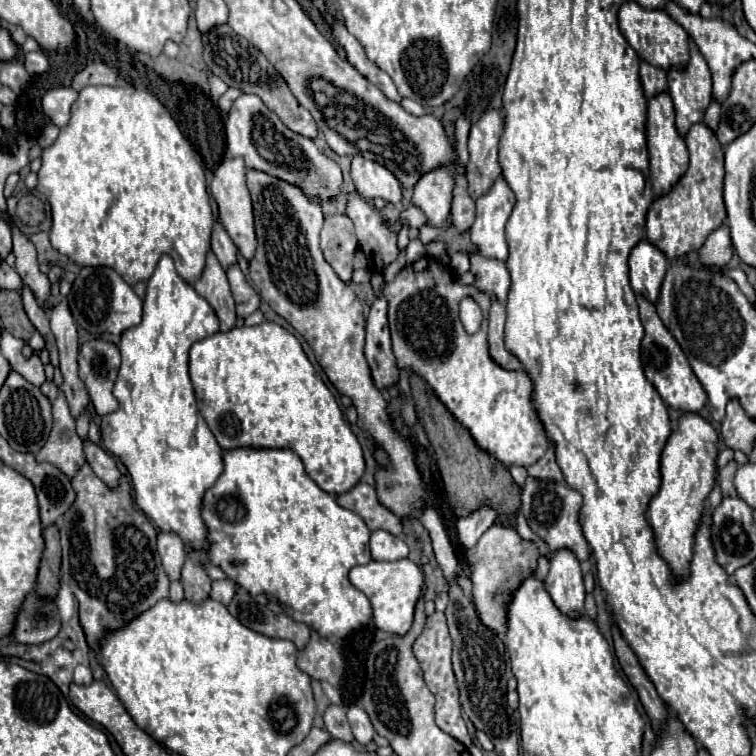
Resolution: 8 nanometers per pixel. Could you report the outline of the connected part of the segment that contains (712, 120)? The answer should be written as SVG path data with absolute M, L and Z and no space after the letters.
M711 100L709 108L707 108L707 112L705 112L705 118L703 118L703 122L705 122L711 130L715 130L717 124L719 124L719 112L721 112L719 102L717 102L717 100Z

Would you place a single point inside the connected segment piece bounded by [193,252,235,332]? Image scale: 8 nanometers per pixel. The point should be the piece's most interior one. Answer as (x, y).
(213, 286)

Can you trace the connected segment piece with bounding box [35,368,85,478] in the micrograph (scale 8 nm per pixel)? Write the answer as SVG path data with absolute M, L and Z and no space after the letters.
M55 368L55 384L59 386L59 396L53 402L53 430L47 440L47 444L37 452L39 462L51 462L59 470L63 470L69 478L75 476L75 472L85 464L85 452L83 452L83 440L77 434L75 418L69 414L67 400L61 392L61 372Z

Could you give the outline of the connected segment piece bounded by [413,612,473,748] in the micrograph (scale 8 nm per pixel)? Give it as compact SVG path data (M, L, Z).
M435 612L433 616L427 618L427 626L423 630L423 634L415 640L413 644L413 654L419 660L423 672L425 672L425 682L429 686L429 690L435 694L437 704L435 704L435 722L437 726L447 732L449 736L453 736L455 740L459 740L461 744L465 744L467 748L473 744L471 736L467 732L467 724L461 718L461 704L459 704L459 690L455 684L455 674L451 668L451 638L447 632L447 622L445 622L445 614L443 612Z

